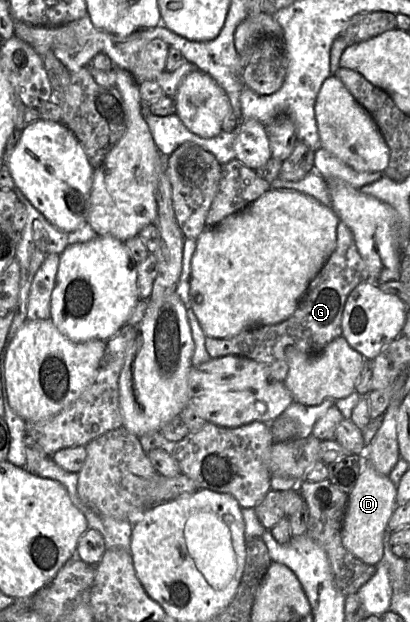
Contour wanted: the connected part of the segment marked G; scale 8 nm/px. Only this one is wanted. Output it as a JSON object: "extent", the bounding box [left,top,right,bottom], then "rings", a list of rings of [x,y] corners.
{"extent":[205,219,367,382],"rings":[[[339,219],[337,244],[323,268],[310,282],[294,313],[285,321],[273,325],[254,326],[228,338],[205,338],[211,358],[234,355],[263,364],[270,378],[284,382],[288,373],[285,350],[294,346],[308,354],[318,354],[329,342],[342,335],[342,314],[349,294],[360,283],[367,281],[367,268],[358,252],[353,233]]]}

